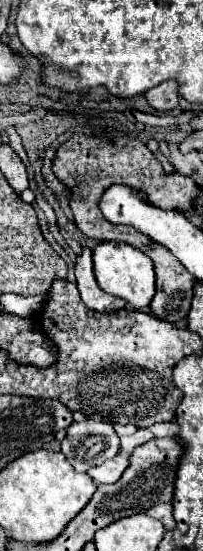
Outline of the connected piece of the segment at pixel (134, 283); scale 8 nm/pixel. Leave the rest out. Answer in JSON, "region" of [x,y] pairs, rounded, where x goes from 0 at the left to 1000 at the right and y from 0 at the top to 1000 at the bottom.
{"region":[[[512,437],[463,448],[453,470],[463,470],[463,499],[502,528],[631,546],[631,554],[660,561],[719,561],[739,554],[759,539],[759,485],[729,463],[621,441]]]}

